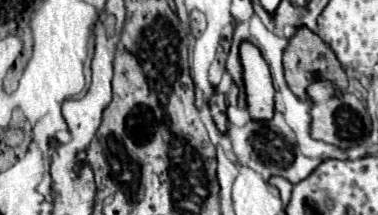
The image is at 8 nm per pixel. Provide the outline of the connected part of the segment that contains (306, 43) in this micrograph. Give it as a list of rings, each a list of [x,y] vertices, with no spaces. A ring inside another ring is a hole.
[[[300,28],[296,32],[296,36],[290,40],[286,52],[284,52],[284,74],[286,74],[286,82],[290,86],[290,90],[300,98],[300,100],[306,100],[310,102],[308,94],[306,94],[306,88],[314,82],[314,80],[324,80],[326,74],[330,74],[328,78],[332,78],[334,86],[338,92],[344,92],[346,86],[348,86],[348,80],[346,80],[346,74],[344,70],[340,68],[338,60],[334,58],[334,54],[330,52],[324,52],[324,50],[330,50],[322,40],[320,36],[316,36],[314,32],[310,32],[308,28]],[[332,70],[332,72],[330,72]]]

